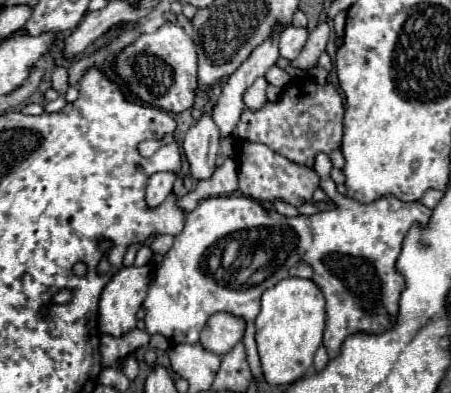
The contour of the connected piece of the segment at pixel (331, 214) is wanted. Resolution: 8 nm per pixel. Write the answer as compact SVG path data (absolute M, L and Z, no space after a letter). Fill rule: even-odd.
M318 153L318 157L314 159L314 169L318 171L320 179L322 179L322 189L328 193L329 198L333 202L337 202L335 209L330 209L330 211L322 211L322 213L314 213L314 215L298 215L298 217L284 217L280 215L276 209L272 207L264 207L260 201L254 201L250 197L208 197L208 199L202 199L202 203L186 215L184 219L184 229L182 233L178 233L174 237L174 245L170 247L170 251L164 255L162 263L156 267L156 273L154 273L154 279L148 287L148 295L144 299L144 307L146 307L146 317L144 317L144 323L146 323L146 331L150 335L154 333L160 333L164 335L166 339L172 339L172 343L198 343L198 337L200 337L200 331L204 329L206 321L210 315L214 313L220 313L220 311L226 311L226 313L232 313L236 317L244 317L246 321L254 321L258 311L260 311L260 295L268 289L268 287L274 287L278 281L286 279L288 277L288 271L304 261L308 263L312 269L314 269L314 283L320 287L324 299L326 299L326 329L324 329L324 345L326 345L326 351L328 351L328 357L334 357L334 353L338 353L338 349L342 347L342 341L350 335L350 333L358 333L358 331L366 331L366 329L374 329L374 333L382 333L382 329L388 329L390 325L394 325L394 317L398 315L398 293L402 291L402 275L394 269L396 265L396 259L398 259L398 253L400 253L400 247L402 247L402 239L406 237L408 229L412 227L412 223L422 223L426 225L428 217L430 217L430 209L420 205L418 201L414 203L404 203L404 201L398 201L396 197L380 197L378 201L372 201L368 205L360 205L358 201L352 201L352 199L346 199L344 195L336 193L336 185L334 181L330 179L330 169L332 169L332 163L328 161L328 155L326 153ZM336 293L342 293L344 295L344 301L338 299Z

